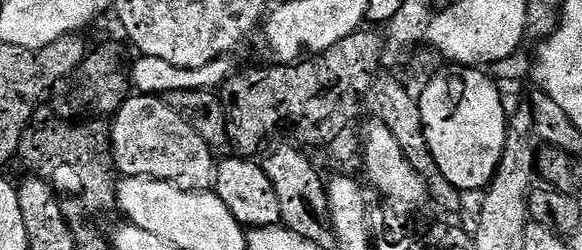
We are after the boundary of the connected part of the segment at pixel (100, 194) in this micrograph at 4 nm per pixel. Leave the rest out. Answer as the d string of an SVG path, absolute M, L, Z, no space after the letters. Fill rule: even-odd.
M71 121L75 123L51 123L48 127L39 127L20 143L18 158L23 158L27 171L32 176L39 176L51 184L60 196L76 195L91 211L107 211L116 206L115 188L117 186L117 168L111 152L111 129L106 122L83 123L87 121Z

